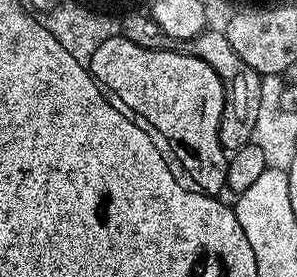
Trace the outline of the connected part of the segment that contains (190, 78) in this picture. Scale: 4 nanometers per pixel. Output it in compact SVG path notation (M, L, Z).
M118 33L97 47L89 70L107 100L157 145L186 191L216 197L224 194L229 155L219 140L223 86L205 61L179 51L145 49Z

